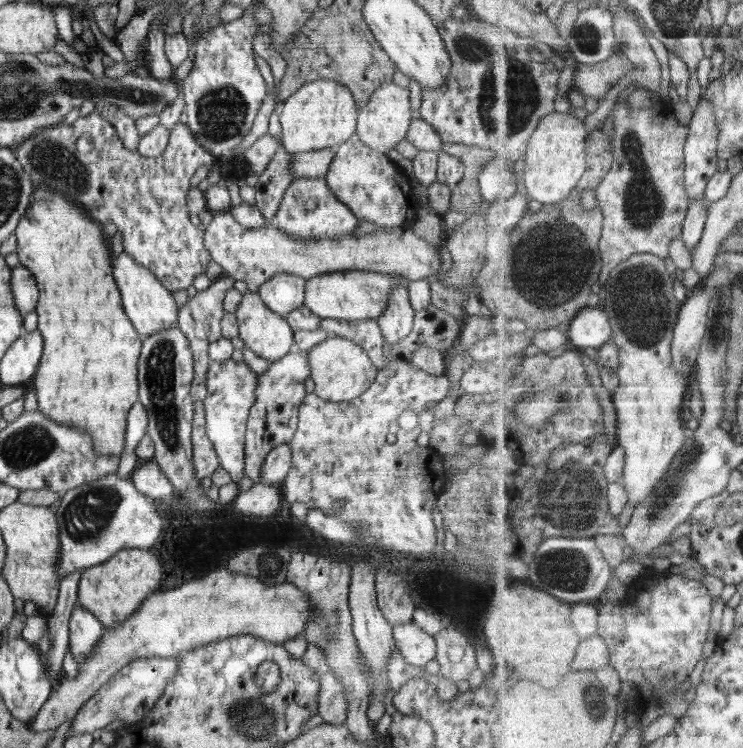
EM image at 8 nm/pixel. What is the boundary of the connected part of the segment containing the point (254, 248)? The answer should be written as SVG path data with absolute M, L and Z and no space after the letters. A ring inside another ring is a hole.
M222 211L214 213L211 222L203 228L204 246L211 258L222 267L223 274L247 283L250 290L256 290L278 273L292 273L308 281L316 275L334 271L368 270L417 281L438 275L442 268L439 249L434 249L432 243L418 237L411 226L407 226L406 230L396 228L372 231L363 236L354 234L306 242L284 234L274 223L257 229L244 228L230 211Z

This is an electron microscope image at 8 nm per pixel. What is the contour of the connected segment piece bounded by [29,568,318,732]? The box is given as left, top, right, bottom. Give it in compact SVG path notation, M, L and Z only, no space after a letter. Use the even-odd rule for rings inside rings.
M220 568L218 570L210 572L210 574L207 574L206 576L199 578L198 580L195 580L194 582L190 582L190 584L184 584L184 586L181 586L180 588L174 588L174 590L168 590L165 592L158 592L153 593L149 596L149 598L146 598L144 602L140 606L138 606L137 612L130 618L128 618L125 622L122 622L119 624L118 627L112 628L112 629L106 629L102 631L102 638L98 638L98 644L94 646L94 650L92 650L92 654L88 654L86 656L86 660L82 662L78 666L78 676L74 676L74 678L70 679L69 677L63 677L59 685L53 689L52 694L50 694L50 698L42 705L42 708L38 711L38 714L36 714L36 717L34 717L34 720L30 722L29 726L31 730L34 730L34 732L46 732L46 730L52 730L52 728L58 728L61 724L64 724L64 722L71 721L75 716L76 713L80 710L80 707L84 705L92 696L94 696L94 693L100 689L100 687L103 687L105 683L112 678L116 673L119 672L120 669L124 668L124 666L130 664L130 662L135 661L136 659L141 659L144 657L176 657L178 654L180 654L180 651L188 651L196 648L198 645L205 645L209 642L218 642L222 639L233 637L233 636L240 636L240 635L252 635L255 637L260 637L266 639L268 642L272 642L274 644L283 644L287 640L292 640L292 638L296 638L298 634L302 634L302 632L305 631L305 629L308 627L308 624L312 620L318 620L318 618L314 617L314 605L312 605L312 601L310 601L310 595L306 593L306 591L302 591L302 589L296 587L296 585L284 581L283 583L277 584L277 585L271 585L263 583L258 577L250 576L246 574L239 574L238 572L230 571L228 568Z

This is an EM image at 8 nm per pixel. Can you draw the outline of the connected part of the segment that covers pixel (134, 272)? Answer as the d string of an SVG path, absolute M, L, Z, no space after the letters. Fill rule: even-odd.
M114 252L118 256L112 258L112 272L118 284L118 290L122 294L122 304L126 316L132 321L134 328L141 338L162 332L168 327L178 327L179 309L176 300L172 297L172 292L166 289L155 276L152 270L136 262L134 258L124 252Z

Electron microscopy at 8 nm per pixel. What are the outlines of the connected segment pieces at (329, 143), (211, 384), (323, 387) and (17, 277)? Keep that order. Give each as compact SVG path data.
M324 79L308 82L290 95L279 111L283 150L288 154L298 154L337 148L355 133L358 113L356 99L346 86Z
M232 358L224 362L210 361L206 374L208 396L203 400L206 434L216 449L220 466L237 484L244 477L245 434L250 409L256 401L256 385L258 376L244 361L236 362Z
M328 336L324 342L312 346L308 351L310 377L315 382L314 392L328 402L344 402L360 396L377 375L378 365L370 360L368 352L358 343L338 337Z
M19 264L11 269L11 289L14 295L14 306L18 307L22 316L35 310L40 289L35 277L26 266Z

